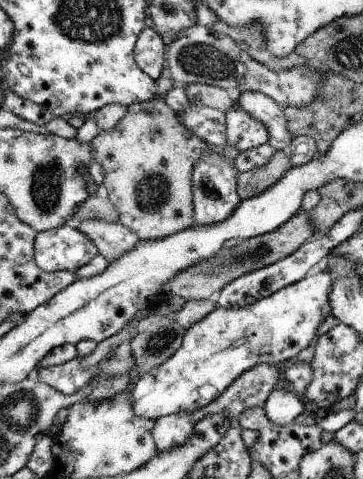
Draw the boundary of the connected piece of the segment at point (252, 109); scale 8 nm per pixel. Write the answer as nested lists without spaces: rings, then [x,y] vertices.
[[[245,90],[235,94],[235,109],[243,110],[267,128],[269,143],[275,150],[289,151],[293,139],[287,131],[283,109],[268,95],[260,91]]]

